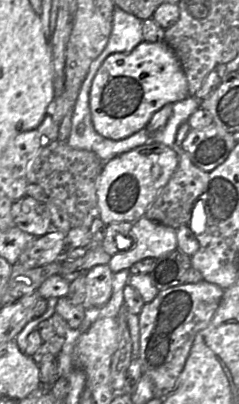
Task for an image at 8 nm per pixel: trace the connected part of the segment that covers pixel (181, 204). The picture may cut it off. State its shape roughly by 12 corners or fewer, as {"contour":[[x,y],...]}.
{"contour":[[185,151],[144,215],[174,229],[189,226],[209,180]]}

